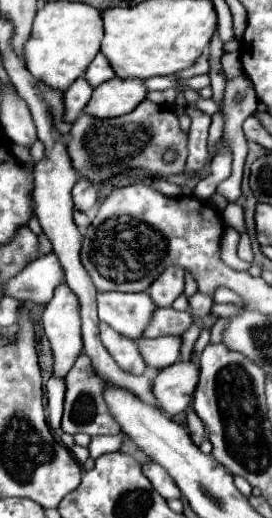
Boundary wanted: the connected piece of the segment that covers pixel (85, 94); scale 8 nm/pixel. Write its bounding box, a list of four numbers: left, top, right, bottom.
[63,77,91,123]

